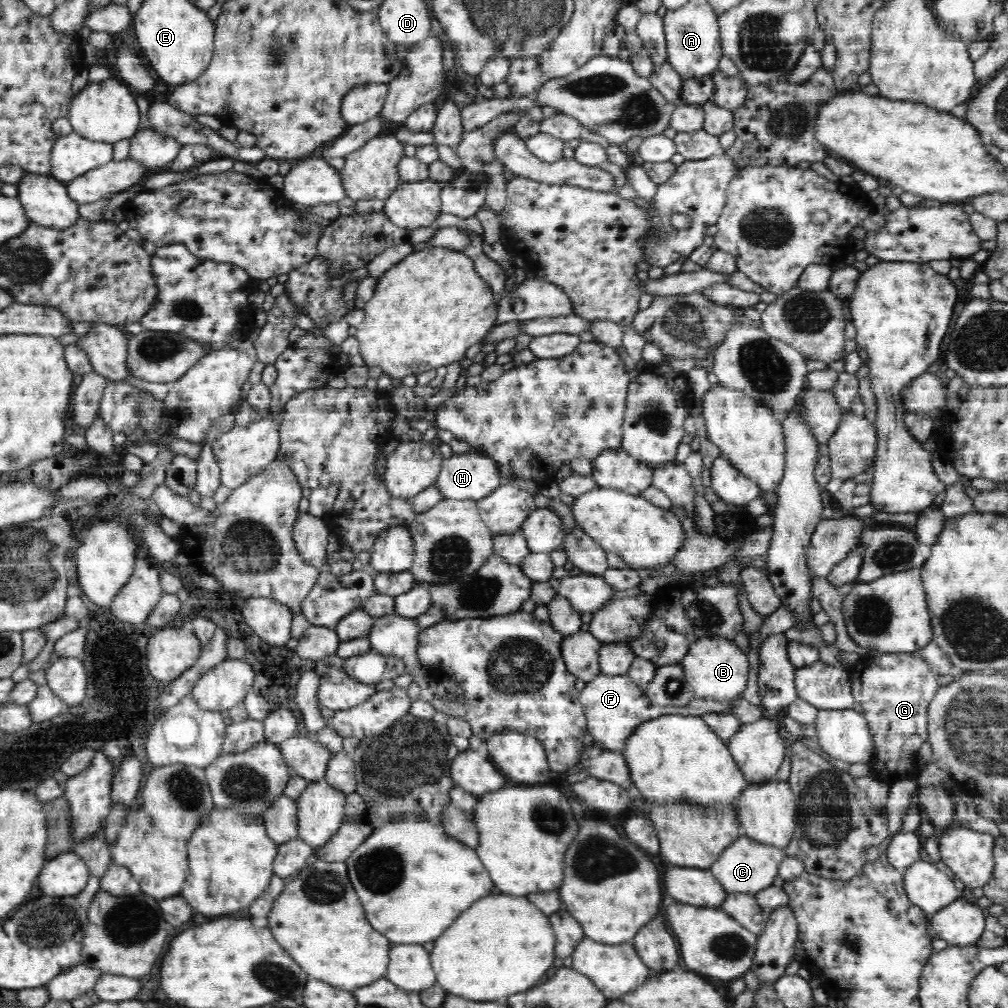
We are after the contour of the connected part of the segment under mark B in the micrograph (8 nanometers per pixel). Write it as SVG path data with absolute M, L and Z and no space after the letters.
M712 635L712 638L706 636L696 640L680 664L695 698L726 702L741 698L742 692L747 688L750 664L746 653L737 647L734 640L722 639L721 636L717 635Z

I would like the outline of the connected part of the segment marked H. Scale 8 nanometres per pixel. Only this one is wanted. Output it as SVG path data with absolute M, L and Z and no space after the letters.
M472 453L453 455L443 460L435 485L444 499L480 500L500 486L498 466L487 456Z

